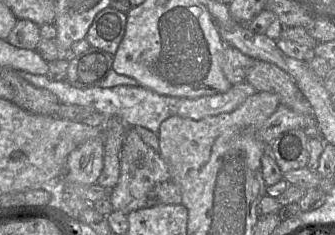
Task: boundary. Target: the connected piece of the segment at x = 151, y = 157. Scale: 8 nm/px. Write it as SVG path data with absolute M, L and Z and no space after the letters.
M133 127L127 130L120 155L120 176L117 184L110 190L109 200L113 210L128 215L130 212L146 208L149 192L158 184L170 179L166 162L158 151L148 146Z

